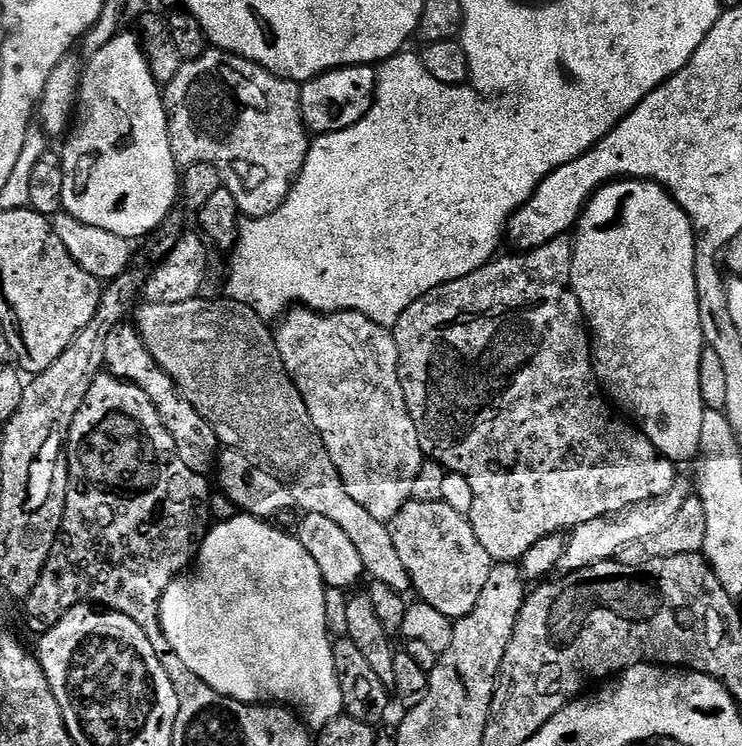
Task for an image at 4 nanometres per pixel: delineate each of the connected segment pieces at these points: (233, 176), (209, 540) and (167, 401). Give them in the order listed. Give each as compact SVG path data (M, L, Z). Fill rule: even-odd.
M207 50L200 58L194 58L192 61L183 61L178 74L174 74L174 78L163 89L162 95L164 108L168 112L168 137L170 138L170 146L177 165L209 164L214 167L220 175L223 188L230 190L230 194L234 194L241 213L245 217L259 218L269 216L274 214L274 210L278 210L278 206L282 206L286 202L292 185L300 177L300 171L308 157L308 145L310 143L310 133L305 128L304 119L300 113L300 84L297 81L281 80L280 77L266 71L262 66L258 66L241 56L236 56L232 52Z
M235 514L228 521L222 521L220 523L213 523L209 527L208 532L204 536L204 541L200 543L200 551L196 554L194 563L183 574L176 577L176 580L170 584L165 590L164 596L160 599L160 630L162 633L162 640L172 647L172 652L178 659L184 663L185 673L191 674L195 679L200 680L206 686L210 686L218 694L228 696L232 700L237 700L243 704L258 704L261 706L276 705L287 706L295 710L302 717L305 724L309 729L319 730L327 726L330 722L334 722L334 718L338 718L344 712L344 699L342 698L342 686L340 685L338 674L336 673L336 666L334 664L334 654L332 653L332 645L334 643L333 637L328 637L328 596L326 591L326 585L324 578L320 573L317 562L314 562L314 558L307 553L307 550L300 544L299 539L295 535L287 536L284 532L279 532L276 528L271 528L271 523L265 522L263 519L254 516L245 516L243 514Z
M123 322L111 331L110 338L106 341L104 368L107 375L138 386L138 390L142 390L142 394L150 398L166 430L174 438L176 453L182 458L182 462L186 462L186 466L190 466L190 470L201 474L211 473L211 468L213 471L222 448L219 438L210 425L201 418L198 410L194 410L194 406L186 402L186 398L177 390L170 374L166 374L166 370L162 370L162 366L154 362L154 354L146 350L146 342L142 342L140 332L131 323Z

